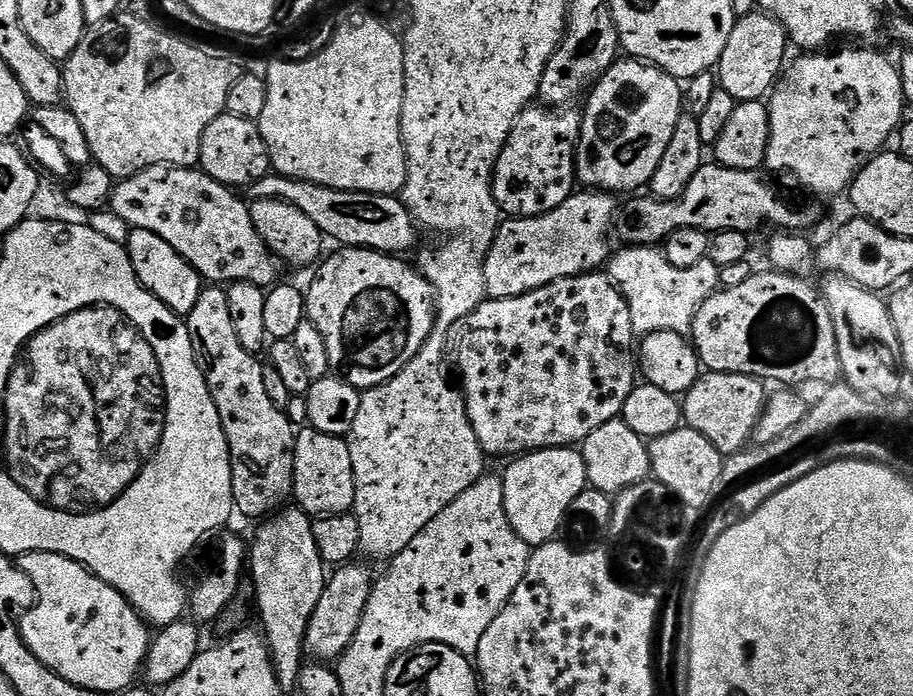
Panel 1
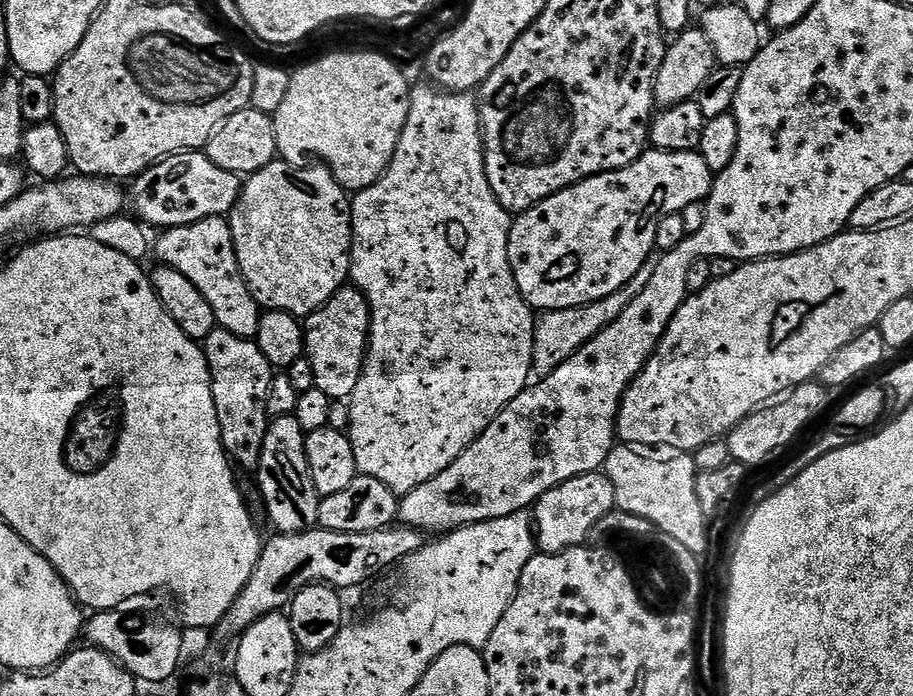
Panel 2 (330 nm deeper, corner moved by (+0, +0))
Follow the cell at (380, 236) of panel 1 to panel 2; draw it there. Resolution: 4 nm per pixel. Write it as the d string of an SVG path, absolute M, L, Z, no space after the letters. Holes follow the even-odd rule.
M193 150L178 152L152 164L131 181L130 187L126 192L126 204L131 215L149 229L163 230L202 222L202 218L211 216L227 217L238 202L242 180L230 174L230 170L214 166L203 151Z

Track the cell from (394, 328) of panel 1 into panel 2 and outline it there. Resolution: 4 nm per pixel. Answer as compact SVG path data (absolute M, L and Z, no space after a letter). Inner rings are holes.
M345 286L303 321L303 355L308 357L310 366L314 366L315 388L322 390L322 394L326 394L333 402L347 401L354 386L358 386L364 358L368 355L371 317L364 295L355 286Z

